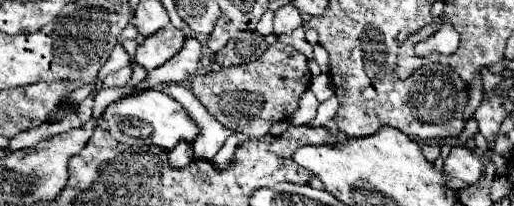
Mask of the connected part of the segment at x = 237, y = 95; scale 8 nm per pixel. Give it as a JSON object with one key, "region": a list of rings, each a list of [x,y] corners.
{"region":[[[275,42],[259,60],[251,64],[229,66],[221,68],[219,72],[195,76],[191,82],[191,92],[225,128],[243,132],[251,138],[263,138],[269,134],[269,128],[275,122],[287,120],[297,110],[299,98],[307,90],[309,82],[311,72],[307,68],[307,58],[293,46]]]}

